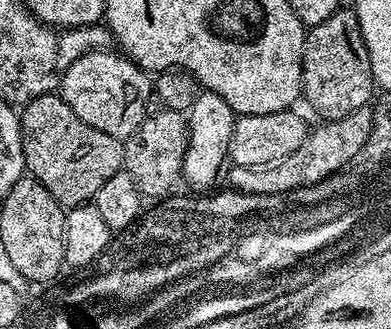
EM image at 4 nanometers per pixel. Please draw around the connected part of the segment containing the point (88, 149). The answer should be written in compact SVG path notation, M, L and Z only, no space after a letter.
M56 92L29 101L20 110L19 116L26 170L36 181L43 183L43 187L47 187L47 191L51 191L53 198L62 207L92 202L99 187L103 187L103 183L107 183L107 179L111 179L111 175L122 172L125 164L124 144L118 138L83 123L83 119L79 119L79 115L75 115L75 111L71 111L71 107L67 107L67 103Z

